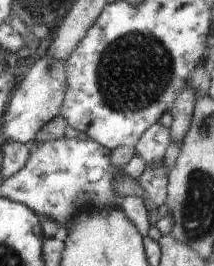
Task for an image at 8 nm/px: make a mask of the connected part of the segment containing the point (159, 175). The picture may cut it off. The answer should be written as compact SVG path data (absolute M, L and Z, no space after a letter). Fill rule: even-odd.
M165 161L154 168L148 168L145 175L138 179L139 183L146 189L148 198L147 207L150 211L162 207L169 201L169 188L171 185Z

